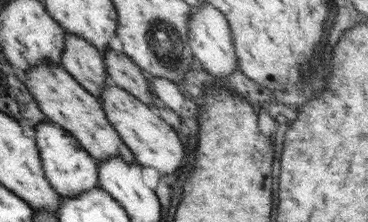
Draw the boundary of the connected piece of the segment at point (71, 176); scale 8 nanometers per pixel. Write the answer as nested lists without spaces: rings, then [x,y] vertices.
[[[42,121],[35,126],[33,137],[39,150],[46,181],[50,183],[52,189],[58,192],[58,196],[72,198],[84,191],[100,188],[98,160],[92,158],[70,132],[55,123]]]

